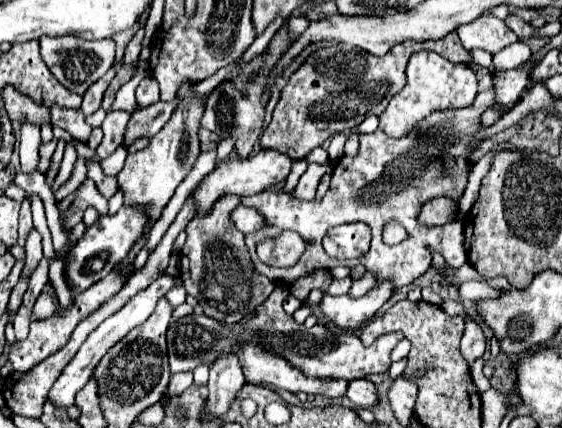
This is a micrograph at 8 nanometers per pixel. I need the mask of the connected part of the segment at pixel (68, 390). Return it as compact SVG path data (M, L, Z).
M163 274L163 276L159 276L149 288L145 288L145 290L139 292L139 294L135 294L119 312L115 312L115 314L109 316L107 320L103 320L103 324L87 336L87 340L83 342L83 346L79 348L79 352L75 354L75 358L65 366L65 370L61 372L61 376L57 378L57 382L53 384L53 388L51 388L51 392L49 392L49 400L51 400L53 404L63 404L65 408L71 406L71 404L75 402L75 394L87 384L87 380L91 378L93 370L97 368L97 364L101 362L101 358L107 354L107 350L109 350L111 346L115 346L131 328L143 324L143 322L151 316L151 312L155 310L157 300L163 298L173 286L175 286L175 278Z

